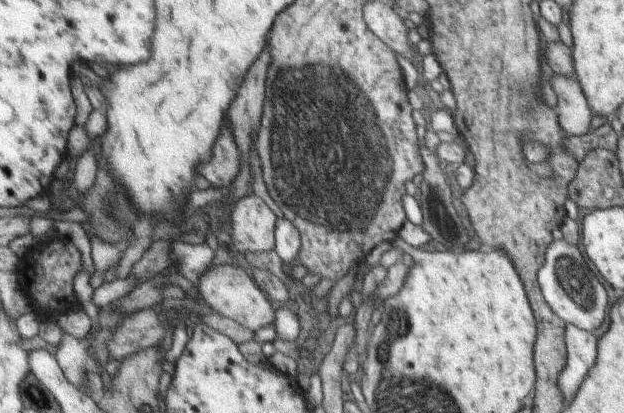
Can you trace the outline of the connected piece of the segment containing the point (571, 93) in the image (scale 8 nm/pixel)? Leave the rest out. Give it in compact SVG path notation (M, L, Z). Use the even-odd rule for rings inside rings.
M553 73L548 80L556 96L557 120L561 130L568 135L579 136L589 131L591 111L573 76Z

